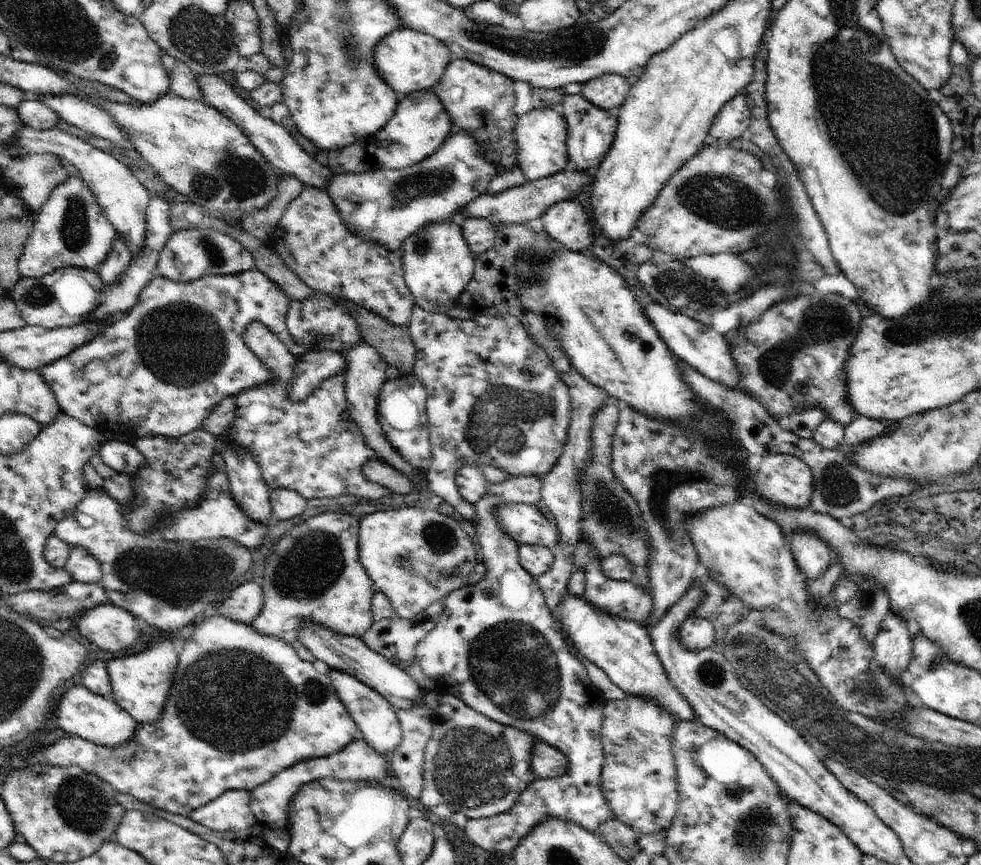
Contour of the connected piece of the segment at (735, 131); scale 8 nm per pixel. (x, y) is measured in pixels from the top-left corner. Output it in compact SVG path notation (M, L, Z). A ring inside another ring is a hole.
M738 92L732 100L728 100L722 110L714 117L708 134L716 140L725 138L734 140L734 138L744 137L745 132L750 126L751 112L746 97L743 92Z

